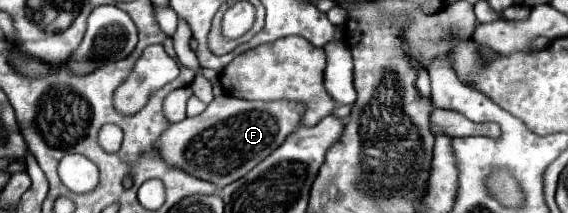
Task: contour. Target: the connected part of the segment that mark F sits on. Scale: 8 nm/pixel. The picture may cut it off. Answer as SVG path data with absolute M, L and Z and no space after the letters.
M231 95L215 97L197 117L173 123L159 139L159 155L199 179L217 183L219 189L245 177L259 161L271 155L299 125L303 105L289 101L243 101Z

